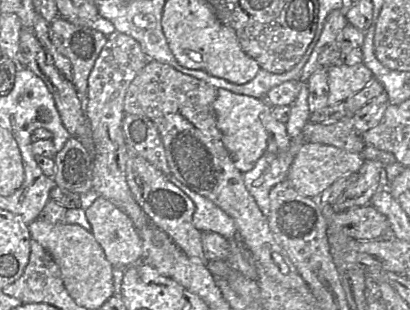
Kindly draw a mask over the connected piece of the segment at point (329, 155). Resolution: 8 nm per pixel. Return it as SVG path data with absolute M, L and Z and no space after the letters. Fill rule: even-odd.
M305 143L290 166L287 180L291 187L300 195L317 199L338 179L357 173L363 162L360 155L334 146Z

